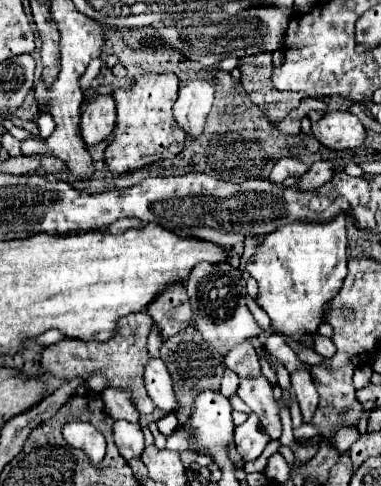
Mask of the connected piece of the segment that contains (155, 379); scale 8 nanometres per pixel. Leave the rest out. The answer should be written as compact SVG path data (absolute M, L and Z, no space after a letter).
M149 359L143 379L145 379L145 389L157 409L165 413L177 413L181 409L173 391L171 375L161 359Z

